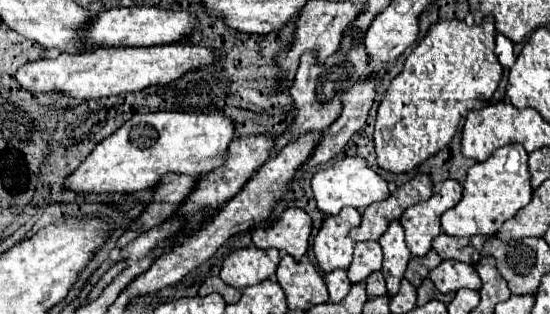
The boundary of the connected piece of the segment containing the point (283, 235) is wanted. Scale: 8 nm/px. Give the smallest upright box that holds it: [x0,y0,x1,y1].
[253,208,311,260]

